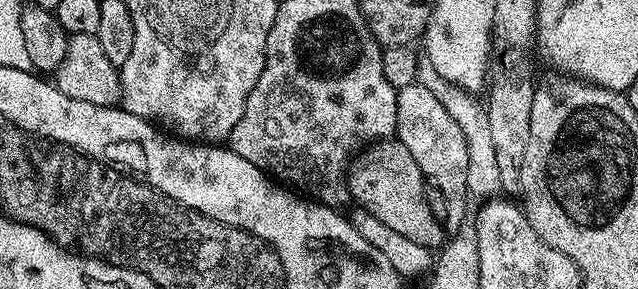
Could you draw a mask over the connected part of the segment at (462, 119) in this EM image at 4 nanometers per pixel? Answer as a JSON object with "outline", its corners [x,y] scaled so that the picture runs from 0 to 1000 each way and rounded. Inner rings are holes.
{"outline":[[[668,208],[658,211],[654,277],[666,304],[672,304],[672,318],[679,318],[679,332],[685,332],[685,346],[691,346],[697,388],[704,388],[704,401],[710,401],[710,415],[716,415],[723,457],[729,457],[729,498],[735,512],[735,581],[729,581],[729,637],[734,675],[740,689],[751,685],[749,692],[768,692],[777,682],[788,657],[788,640],[779,585],[779,550],[773,529],[766,401],[759,356],[746,346],[721,298],[704,291],[704,277],[697,277],[697,263],[691,263],[685,249],[685,235],[679,235],[679,221]]]}

